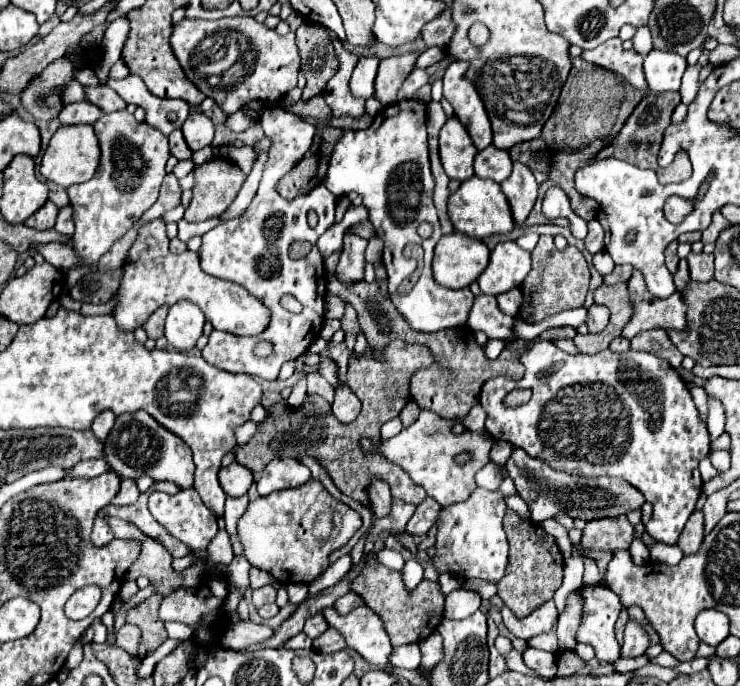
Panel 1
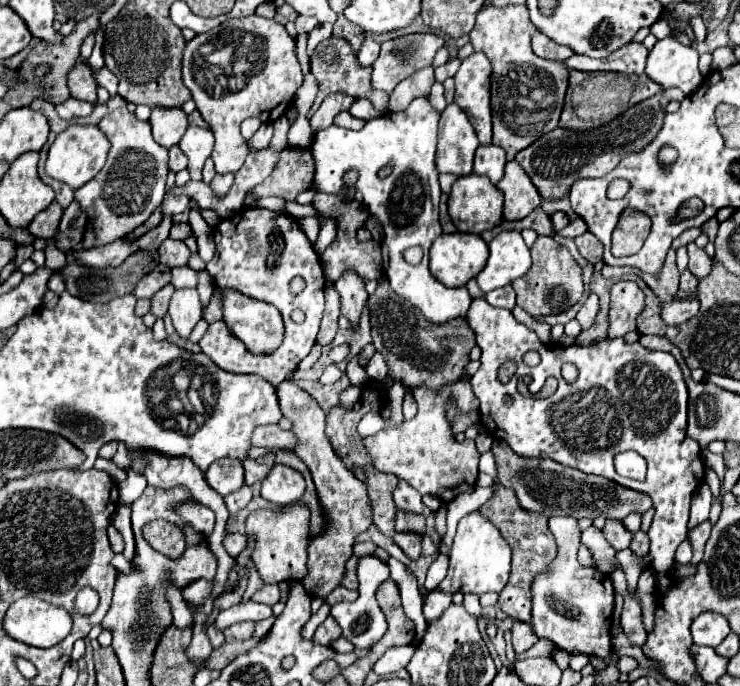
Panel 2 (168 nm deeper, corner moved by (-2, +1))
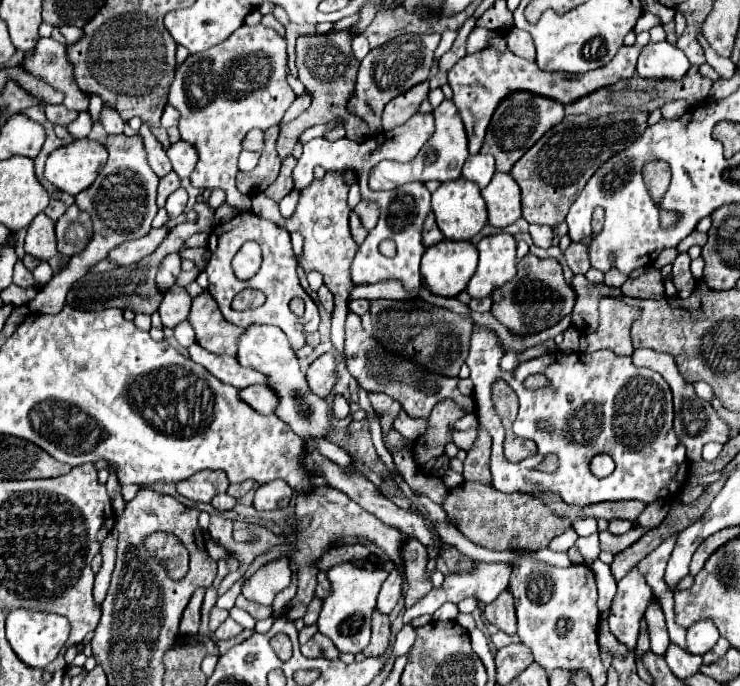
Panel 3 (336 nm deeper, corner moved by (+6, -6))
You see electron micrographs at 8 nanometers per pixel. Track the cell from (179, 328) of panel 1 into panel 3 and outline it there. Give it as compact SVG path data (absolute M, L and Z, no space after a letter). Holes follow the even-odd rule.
M180 285L170 287L170 291L164 293L162 303L160 303L160 317L162 317L162 325L168 329L174 329L178 323L188 319L192 307L192 297L188 295L188 291Z

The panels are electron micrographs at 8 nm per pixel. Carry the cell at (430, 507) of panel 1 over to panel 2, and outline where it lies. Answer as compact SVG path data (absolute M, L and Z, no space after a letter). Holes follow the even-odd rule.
M396 532L392 540L408 554L408 558L418 558L420 556L422 534L418 534L418 532Z

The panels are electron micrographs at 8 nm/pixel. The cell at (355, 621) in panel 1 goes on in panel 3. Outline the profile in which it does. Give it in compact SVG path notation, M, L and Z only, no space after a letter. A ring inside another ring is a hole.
M358 559L358 561L346 561L340 565L334 565L328 569L328 581L330 581L330 593L322 601L322 611L318 617L318 629L326 637L334 641L340 653L360 653L370 641L370 617L376 609L376 597L380 591L380 585L386 581L388 571L372 563L370 559Z

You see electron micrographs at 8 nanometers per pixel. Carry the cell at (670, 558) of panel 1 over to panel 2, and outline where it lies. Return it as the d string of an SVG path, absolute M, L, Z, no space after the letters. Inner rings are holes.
M684 540L680 546L678 546L678 550L675 553L675 562L681 565L689 564L692 558L692 548L690 548L690 542L688 540Z

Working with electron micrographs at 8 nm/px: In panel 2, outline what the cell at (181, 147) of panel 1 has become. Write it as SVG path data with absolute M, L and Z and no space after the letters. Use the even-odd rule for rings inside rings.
M174 144L174 146L170 148L170 162L168 162L170 170L174 170L174 172L180 172L180 170L184 170L184 168L186 168L186 164L188 164L186 156L182 156L182 152L180 152L180 146L178 146L178 144Z

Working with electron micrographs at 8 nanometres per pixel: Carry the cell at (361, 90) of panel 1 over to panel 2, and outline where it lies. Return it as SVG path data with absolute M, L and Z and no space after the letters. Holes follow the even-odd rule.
M366 38L360 52L358 52L358 62L362 66L372 66L374 60L378 58L378 54L380 54L380 44L374 42L372 38Z

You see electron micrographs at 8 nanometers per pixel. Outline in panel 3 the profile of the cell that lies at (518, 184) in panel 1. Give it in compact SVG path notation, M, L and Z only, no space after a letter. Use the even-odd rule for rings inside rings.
M494 173L488 187L482 189L482 197L488 207L488 223L492 227L512 225L520 213L520 187L508 173Z

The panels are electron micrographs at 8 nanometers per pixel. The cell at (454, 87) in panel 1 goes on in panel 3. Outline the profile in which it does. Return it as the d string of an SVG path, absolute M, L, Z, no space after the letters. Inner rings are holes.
M636 45L632 47L620 47L616 57L604 65L602 69L588 71L586 75L564 75L564 73L544 73L538 71L538 65L532 61L526 61L522 57L516 57L510 51L496 51L492 47L486 47L478 53L462 57L450 71L448 71L448 83L454 91L454 105L460 111L460 117L464 121L466 133L468 133L468 149L470 153L478 153L486 135L486 127L492 119L492 113L496 107L512 93L516 91L528 91L540 97L554 99L562 105L574 103L582 99L584 95L590 95L592 91L600 87L614 85L620 79L630 79L636 73L636 59L640 55L640 49Z

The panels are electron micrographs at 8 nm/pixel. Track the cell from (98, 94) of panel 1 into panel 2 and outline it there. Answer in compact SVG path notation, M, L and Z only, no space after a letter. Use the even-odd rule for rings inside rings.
M80 58L76 62L76 68L72 68L72 72L68 76L68 86L70 86L70 96L72 98L96 104L96 100L98 100L96 82L94 82L94 78L90 74L90 68Z

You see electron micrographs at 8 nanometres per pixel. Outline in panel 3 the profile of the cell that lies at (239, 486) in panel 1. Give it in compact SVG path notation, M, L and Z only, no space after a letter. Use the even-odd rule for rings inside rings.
M200 471L176 485L176 491L182 497L198 503L210 503L212 497L226 493L226 489L228 489L228 483L222 471Z

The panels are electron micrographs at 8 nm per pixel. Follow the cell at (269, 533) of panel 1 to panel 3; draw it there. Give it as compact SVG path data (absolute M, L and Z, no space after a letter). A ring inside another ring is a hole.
M276 559L260 567L242 589L242 595L250 601L256 601L260 605L272 605L274 597L290 585L290 565L288 559Z

